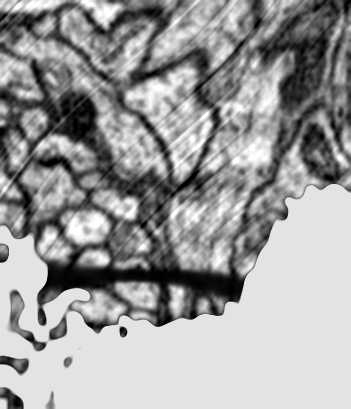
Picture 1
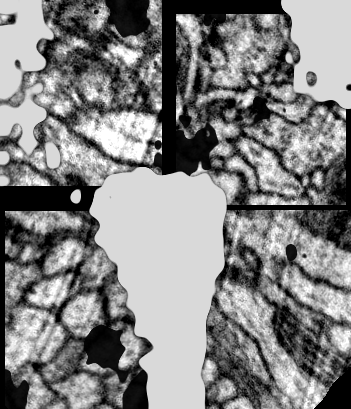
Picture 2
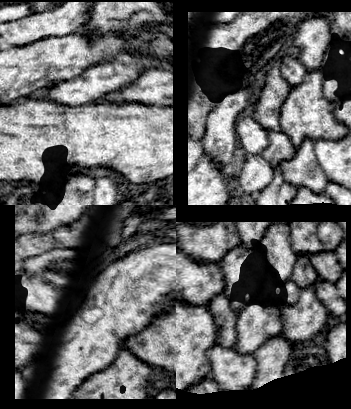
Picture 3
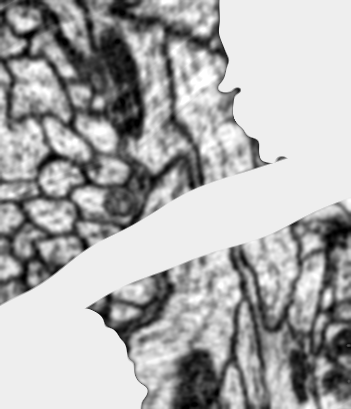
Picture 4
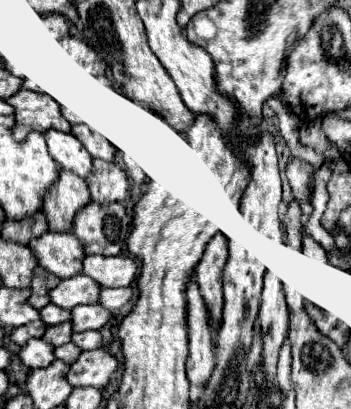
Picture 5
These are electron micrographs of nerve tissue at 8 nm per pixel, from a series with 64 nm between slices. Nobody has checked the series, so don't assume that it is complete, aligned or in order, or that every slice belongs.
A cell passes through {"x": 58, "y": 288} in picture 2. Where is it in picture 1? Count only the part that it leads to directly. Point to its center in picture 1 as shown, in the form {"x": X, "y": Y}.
{"x": 89, "y": 228}

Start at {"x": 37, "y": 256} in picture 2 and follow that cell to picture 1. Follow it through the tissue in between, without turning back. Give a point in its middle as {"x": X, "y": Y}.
{"x": 90, "y": 181}

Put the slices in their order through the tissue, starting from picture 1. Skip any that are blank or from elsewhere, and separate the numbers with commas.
1, 5, 3, 4, 2

